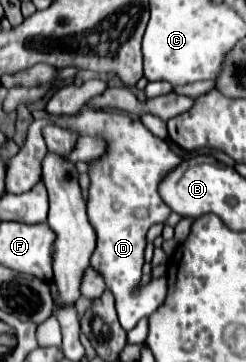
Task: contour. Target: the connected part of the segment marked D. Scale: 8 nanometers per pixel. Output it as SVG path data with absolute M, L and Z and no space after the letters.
M98 109L82 111L80 115L52 117L42 111L40 117L74 129L82 135L100 135L108 143L104 157L92 161L90 171L90 197L88 197L88 219L98 235L98 245L92 255L92 267L106 279L112 295L116 297L116 311L120 325L130 331L142 317L150 317L166 301L168 281L154 279L142 285L142 265L146 233L156 223L166 223L170 217L170 207L162 201L158 187L164 177L174 171L182 159L170 151L164 139L154 137L140 121L130 119L120 113L104 113Z

